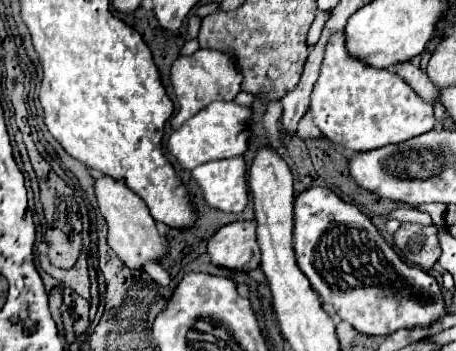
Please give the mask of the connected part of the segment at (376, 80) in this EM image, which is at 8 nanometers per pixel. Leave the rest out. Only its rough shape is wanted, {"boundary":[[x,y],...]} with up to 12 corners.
{"boundary":[[325,48],[309,110],[351,152],[435,126],[397,74]]}

